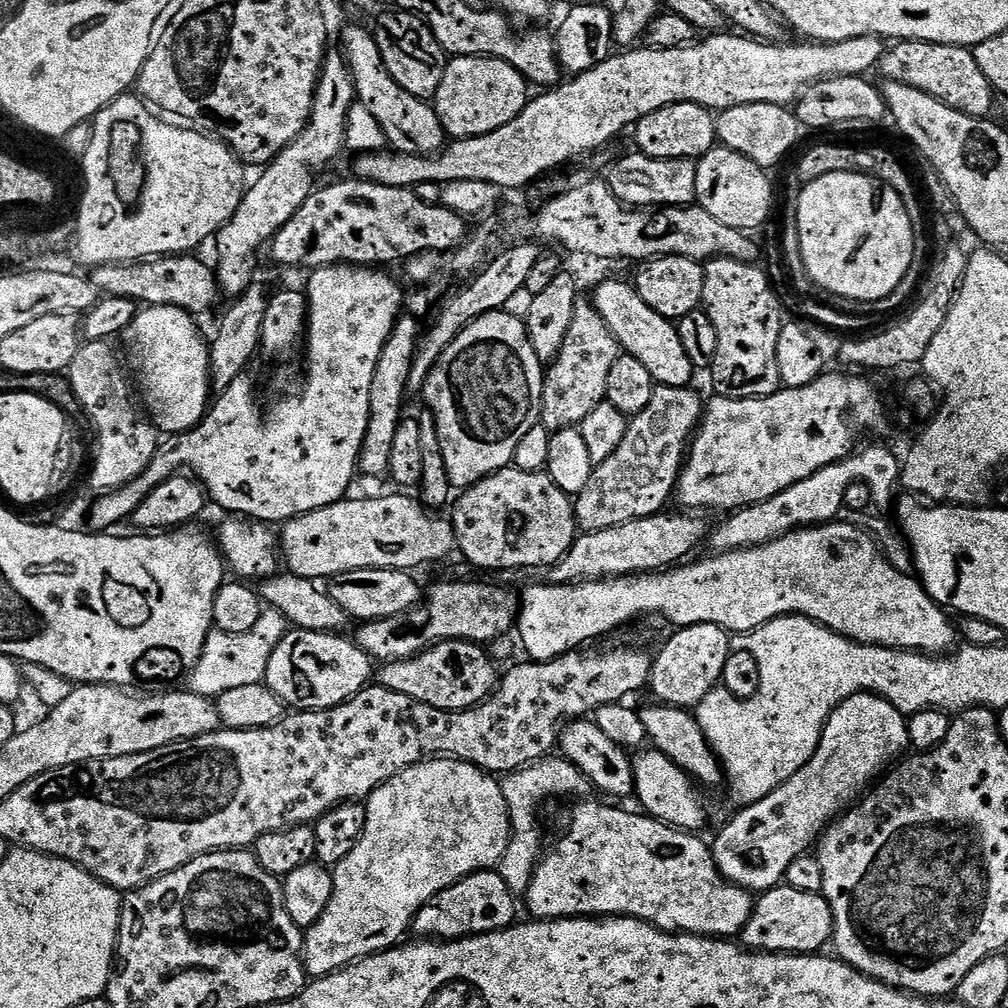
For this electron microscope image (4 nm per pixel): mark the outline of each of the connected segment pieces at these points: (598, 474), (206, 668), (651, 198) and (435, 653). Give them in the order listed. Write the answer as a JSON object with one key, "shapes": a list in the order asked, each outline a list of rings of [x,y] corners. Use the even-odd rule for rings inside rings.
{"shapes":[[[[653,387],[650,402],[646,402],[646,410],[629,419],[628,429],[622,438],[622,443],[618,445],[618,450],[614,450],[614,454],[610,454],[606,462],[593,467],[590,482],[586,482],[584,489],[574,498],[576,526],[581,533],[606,530],[622,522],[654,516],[669,507],[668,499],[673,499],[676,483],[680,480],[680,469],[686,463],[690,441],[706,407],[705,401],[703,399],[700,401],[699,394],[692,391],[691,387]]],[[[265,607],[262,618],[258,618],[258,623],[254,625],[254,630],[246,630],[246,634],[231,636],[225,632],[213,630],[206,638],[204,652],[192,671],[196,676],[196,688],[200,688],[200,696],[203,692],[211,692],[214,698],[218,698],[222,694],[226,694],[226,690],[234,690],[237,686],[254,686],[261,683],[266,674],[266,666],[270,666],[270,654],[274,654],[278,642],[282,642],[284,633],[289,631],[289,628],[288,621],[282,618],[282,614],[278,614],[278,610]]],[[[643,154],[624,156],[606,176],[606,183],[622,203],[634,208],[653,209],[661,206],[696,204],[696,160],[659,160]]],[[[443,640],[411,660],[381,663],[378,668],[378,684],[386,690],[406,694],[406,698],[417,704],[434,706],[443,712],[461,712],[475,708],[496,691],[498,671],[495,666],[493,657],[471,640]]]]}

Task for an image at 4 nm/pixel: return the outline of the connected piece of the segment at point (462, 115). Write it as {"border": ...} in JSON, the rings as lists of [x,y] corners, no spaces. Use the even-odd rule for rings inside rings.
{"border":[[[458,56],[444,65],[444,77],[434,97],[434,107],[442,122],[445,133],[457,140],[471,136],[485,136],[518,118],[518,114],[528,105],[530,85],[523,74],[504,60],[490,56]]]}

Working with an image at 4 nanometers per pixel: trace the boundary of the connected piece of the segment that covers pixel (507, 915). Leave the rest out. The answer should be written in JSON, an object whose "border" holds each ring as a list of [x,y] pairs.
{"border":[[[489,870],[475,872],[469,876],[463,876],[454,886],[442,890],[426,906],[422,906],[412,919],[411,931],[417,932],[420,938],[435,938],[438,940],[461,940],[463,936],[477,936],[487,932],[497,932],[503,928],[512,927],[516,916],[517,897],[508,889],[506,882],[500,877],[499,871]]]}

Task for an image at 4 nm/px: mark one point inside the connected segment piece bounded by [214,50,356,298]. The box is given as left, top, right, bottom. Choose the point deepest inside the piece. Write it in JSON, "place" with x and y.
{"place":[274,198]}

